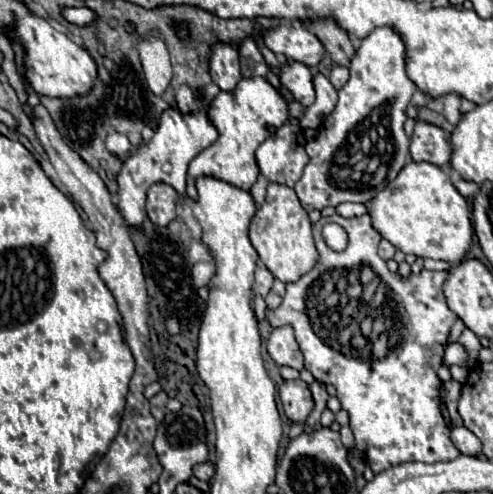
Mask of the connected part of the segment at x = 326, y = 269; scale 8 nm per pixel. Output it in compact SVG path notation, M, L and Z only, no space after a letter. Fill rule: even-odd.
M336 213L336 215L332 215L332 217L322 217L318 223L312 225L312 229L314 229L316 249L318 249L318 253L320 253L318 263L316 263L306 275L302 275L296 283L288 283L288 285L286 285L286 297L284 297L282 305L280 305L278 309L266 311L266 319L270 321L272 327L290 325L290 327L294 329L296 341L298 341L298 345L300 345L300 351L302 351L302 355L304 355L304 365L306 365L306 369L316 377L316 381L332 383L332 385L336 387L338 399L340 399L342 407L344 407L344 409L348 411L348 415L350 415L350 429L352 429L352 433L354 433L354 447L366 455L366 461L368 461L368 465L372 467L374 473L380 473L380 471L384 471L384 469L388 469L388 467L394 467L394 465L400 465L400 463L406 463L406 461L450 461L450 459L456 459L460 453L456 451L456 447L452 445L452 441L450 441L450 437L448 437L448 429L450 429L450 427L446 425L446 421L444 421L444 417L442 417L442 411L440 411L440 379L436 377L436 369L442 365L442 355L444 355L448 331L450 331L452 323L458 319L458 317L448 309L446 297L444 297L444 293L442 293L442 283L444 283L444 279L446 279L446 271L438 273L438 271L426 271L426 269L424 269L420 275L410 275L408 281L400 279L400 275L390 273L388 267L386 267L386 261L380 259L378 253L376 253L378 243L380 243L380 235L374 231L374 227L372 227L368 215L346 219L346 217L340 217L340 215ZM328 221L334 221L334 223L342 225L342 227L346 229L346 233L348 233L348 247L346 247L344 251L332 251L332 249L324 243L324 239L322 239L322 235L320 235L320 227L322 227L324 223L328 223ZM362 265L368 265L368 267L380 277L382 285L386 285L386 291L382 291L382 303L376 303L378 309L374 309L374 307L370 307L370 305L364 305L364 303L356 303L358 307L348 307L348 305L350 305L350 299L348 299L348 295L346 295L346 289L348 289L350 283L354 283L354 281L350 279L350 273L352 273L352 271L360 271ZM378 323L384 325L384 331L382 331L382 333L378 331L378 329L380 329Z

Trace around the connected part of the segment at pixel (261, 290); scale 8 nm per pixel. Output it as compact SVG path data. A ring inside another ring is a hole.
M260 263L258 265L258 269L256 269L256 281L254 281L254 291L258 293L258 295L262 295L262 297L266 297L268 295L268 291L272 289L272 283L274 283L274 277L272 277L272 273Z

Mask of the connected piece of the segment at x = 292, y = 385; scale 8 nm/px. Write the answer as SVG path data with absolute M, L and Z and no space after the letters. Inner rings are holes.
M302 379L286 381L284 385L280 385L278 395L282 401L284 413L290 421L306 421L306 417L314 407L314 401L308 385Z

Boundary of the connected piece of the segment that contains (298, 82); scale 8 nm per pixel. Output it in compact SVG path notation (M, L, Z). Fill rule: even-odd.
M288 61L288 65L282 67L282 83L290 89L294 99L308 107L314 101L314 83L312 83L312 73L306 65Z

